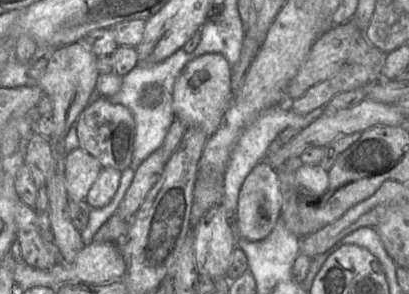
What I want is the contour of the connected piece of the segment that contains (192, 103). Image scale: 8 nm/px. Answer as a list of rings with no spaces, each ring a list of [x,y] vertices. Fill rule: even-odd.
[[[219,53],[204,54],[188,62],[176,78],[172,92],[176,119],[186,128],[199,128],[207,137],[218,129],[231,100],[231,66]]]

